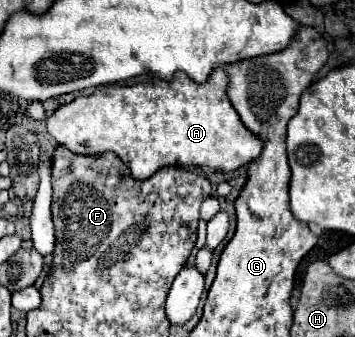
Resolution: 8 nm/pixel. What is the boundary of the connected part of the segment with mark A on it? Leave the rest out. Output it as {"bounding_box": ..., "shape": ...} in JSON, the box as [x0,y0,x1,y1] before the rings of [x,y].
{"bounding_box":[48,67,262,179],"shape":[[[216,67],[210,73],[206,83],[194,83],[186,73],[176,73],[172,81],[152,79],[146,83],[138,83],[132,87],[126,85],[104,85],[98,87],[92,95],[76,97],[72,103],[56,109],[48,119],[48,133],[72,153],[78,155],[100,155],[106,151],[116,153],[132,171],[134,179],[148,179],[158,167],[166,165],[196,165],[210,167],[220,173],[230,173],[252,159],[256,159],[262,151],[262,141],[246,131],[238,113],[226,97],[226,71]]]}

